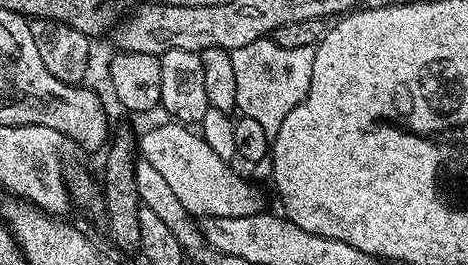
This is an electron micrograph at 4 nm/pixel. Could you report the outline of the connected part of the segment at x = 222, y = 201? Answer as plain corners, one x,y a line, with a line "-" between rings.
181,123
157,125
139,137
139,153
171,187
179,203
187,207
194,218
242,217
262,212
261,193
253,185
248,185
230,162
215,153
208,146
200,132

